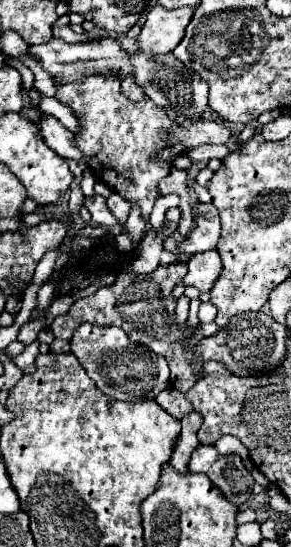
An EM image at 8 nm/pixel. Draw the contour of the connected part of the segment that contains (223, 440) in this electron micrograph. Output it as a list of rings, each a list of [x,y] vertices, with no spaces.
[[[224,435],[217,441],[215,446],[220,455],[238,454],[238,456],[242,456],[242,461],[249,472],[254,469],[255,466],[250,460],[247,448],[238,438],[234,438],[232,435]]]

